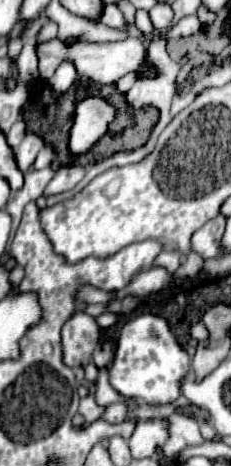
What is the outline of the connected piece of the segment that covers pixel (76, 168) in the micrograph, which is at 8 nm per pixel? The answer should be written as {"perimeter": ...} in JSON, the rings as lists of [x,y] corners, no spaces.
{"perimeter":[[[65,164],[65,166],[59,166],[53,180],[47,184],[45,188],[45,196],[51,196],[51,194],[59,194],[59,192],[67,192],[71,188],[75,188],[75,184],[85,176],[87,168],[81,166],[81,164]]]}

